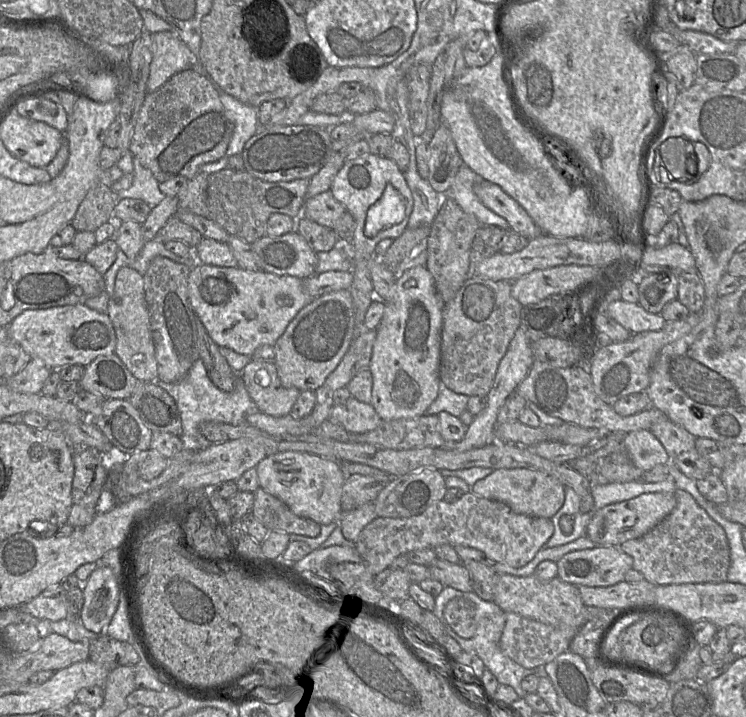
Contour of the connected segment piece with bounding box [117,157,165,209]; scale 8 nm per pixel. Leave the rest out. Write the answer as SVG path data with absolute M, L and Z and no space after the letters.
M133 157L133 163L133 183L130 188L117 194L117 201L122 198L141 199L153 209L165 198L165 195L159 189L158 180L137 158Z

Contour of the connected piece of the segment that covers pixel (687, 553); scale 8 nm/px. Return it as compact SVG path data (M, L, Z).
M676 489L673 493L676 498L674 509L646 534L621 543L619 548L633 558L632 569L640 572L644 580L654 585L727 582L730 547L725 530L688 492Z

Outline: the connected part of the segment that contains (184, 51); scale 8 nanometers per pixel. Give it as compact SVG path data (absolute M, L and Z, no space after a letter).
M174 30L151 33L152 62L147 93L155 92L175 74L189 69L195 55Z

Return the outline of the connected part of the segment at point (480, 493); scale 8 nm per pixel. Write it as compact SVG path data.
M527 468L496 469L478 480L470 492L478 497L502 502L516 513L549 519L562 507L565 499L565 486L561 482L542 471Z

